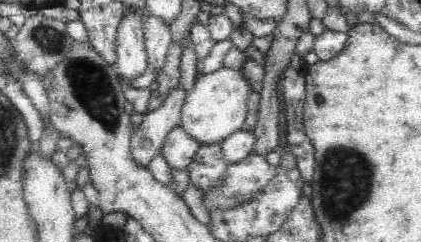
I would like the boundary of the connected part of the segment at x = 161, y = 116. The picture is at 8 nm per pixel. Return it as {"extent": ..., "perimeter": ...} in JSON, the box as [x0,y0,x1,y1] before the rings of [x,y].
{"extent":[130,87,188,166],"perimeter":[[[175,87],[155,110],[144,114],[142,123],[130,138],[130,155],[141,166],[149,166],[153,157],[161,152],[171,129],[179,126],[182,106],[188,91]]]}

